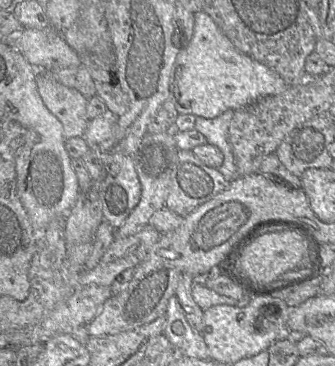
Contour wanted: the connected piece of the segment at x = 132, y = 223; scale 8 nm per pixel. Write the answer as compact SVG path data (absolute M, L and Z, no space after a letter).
M174 129L171 132L147 133L142 138L136 151L131 155L141 184L140 200L122 225L116 229L116 236L128 237L138 233L149 226L149 220L156 211L165 207L178 150L174 139Z

